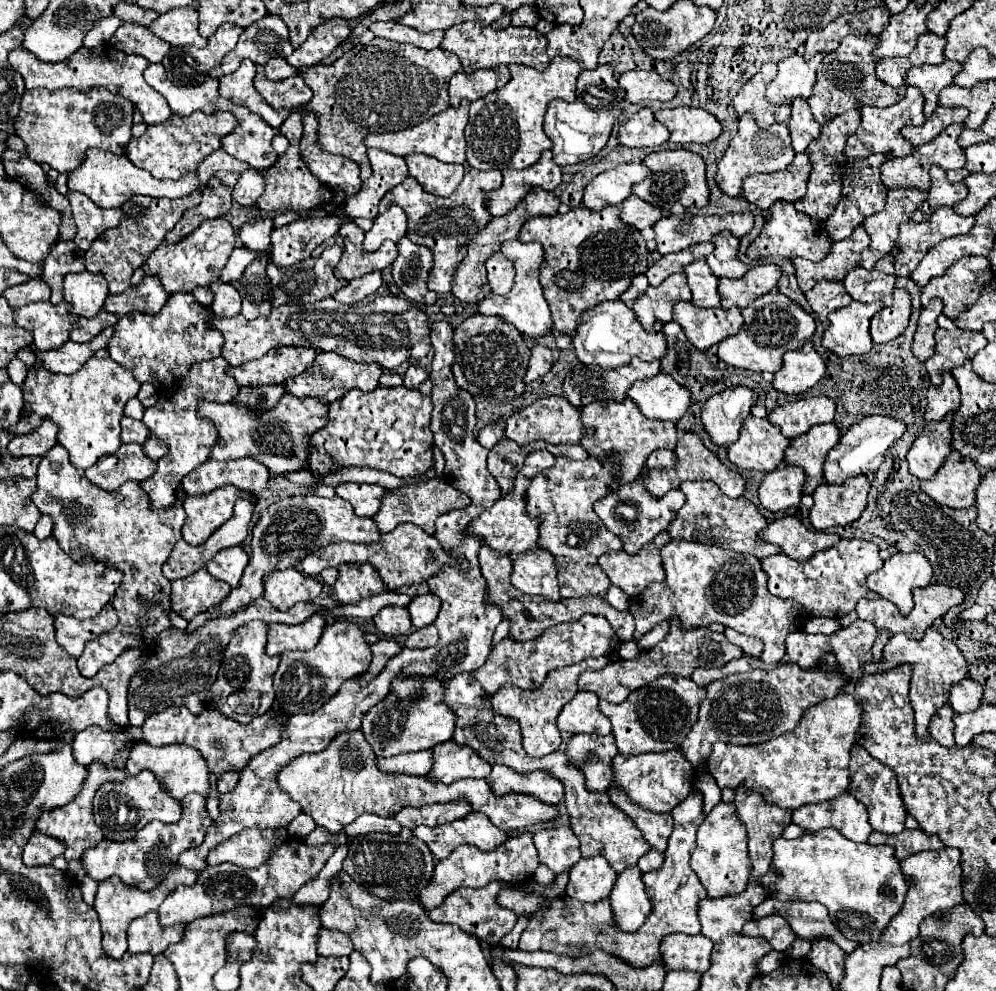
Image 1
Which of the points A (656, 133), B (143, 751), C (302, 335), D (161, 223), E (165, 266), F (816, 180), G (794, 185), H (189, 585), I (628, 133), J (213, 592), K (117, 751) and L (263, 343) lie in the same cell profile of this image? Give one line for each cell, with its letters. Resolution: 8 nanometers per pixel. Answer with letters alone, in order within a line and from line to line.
A I
B
C L
D
E
F
G
H J
K

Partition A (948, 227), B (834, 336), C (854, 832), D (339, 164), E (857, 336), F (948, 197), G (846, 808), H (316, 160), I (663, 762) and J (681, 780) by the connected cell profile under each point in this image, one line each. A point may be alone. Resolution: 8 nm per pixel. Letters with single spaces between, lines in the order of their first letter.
A
B E
C G
D H
F
I J

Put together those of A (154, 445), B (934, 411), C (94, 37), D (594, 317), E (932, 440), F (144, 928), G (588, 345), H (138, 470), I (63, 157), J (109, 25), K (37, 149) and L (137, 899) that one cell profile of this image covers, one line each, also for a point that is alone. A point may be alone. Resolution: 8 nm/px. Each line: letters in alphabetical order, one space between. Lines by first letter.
A
B
C J
D G
E
F
H
I K
L

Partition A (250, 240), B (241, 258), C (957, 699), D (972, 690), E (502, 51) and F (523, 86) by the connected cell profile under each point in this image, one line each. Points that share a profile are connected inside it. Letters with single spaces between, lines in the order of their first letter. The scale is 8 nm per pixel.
A
B
C D
E
F

